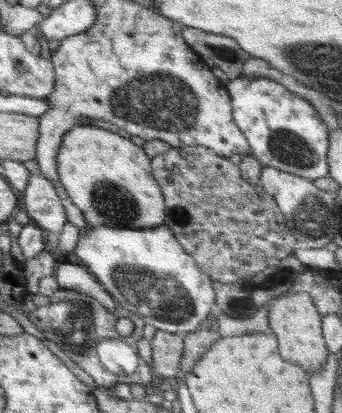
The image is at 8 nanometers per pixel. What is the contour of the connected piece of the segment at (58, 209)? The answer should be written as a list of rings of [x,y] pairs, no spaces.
[[[29,174],[28,186],[19,196],[21,208],[32,222],[49,234],[53,232],[59,236],[67,215],[53,183],[42,175]]]

